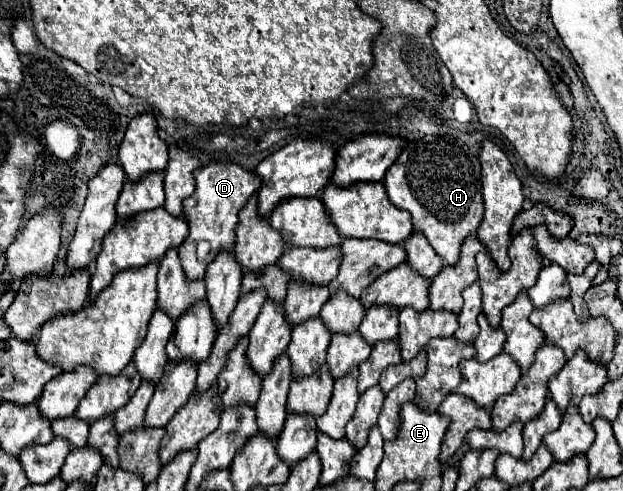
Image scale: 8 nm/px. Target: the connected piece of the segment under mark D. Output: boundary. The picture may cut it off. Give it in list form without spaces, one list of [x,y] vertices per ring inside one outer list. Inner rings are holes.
[[[211,161],[205,167],[199,167],[195,171],[195,193],[183,201],[183,215],[189,221],[189,235],[187,239],[179,245],[179,257],[185,269],[185,275],[189,279],[201,279],[205,275],[205,267],[217,257],[221,247],[233,249],[235,243],[235,229],[239,221],[239,211],[247,203],[247,199],[261,187],[261,179],[253,173],[243,169],[237,163],[227,163],[227,161]],[[199,241],[209,241],[211,251],[205,261],[197,261],[195,247]]]

